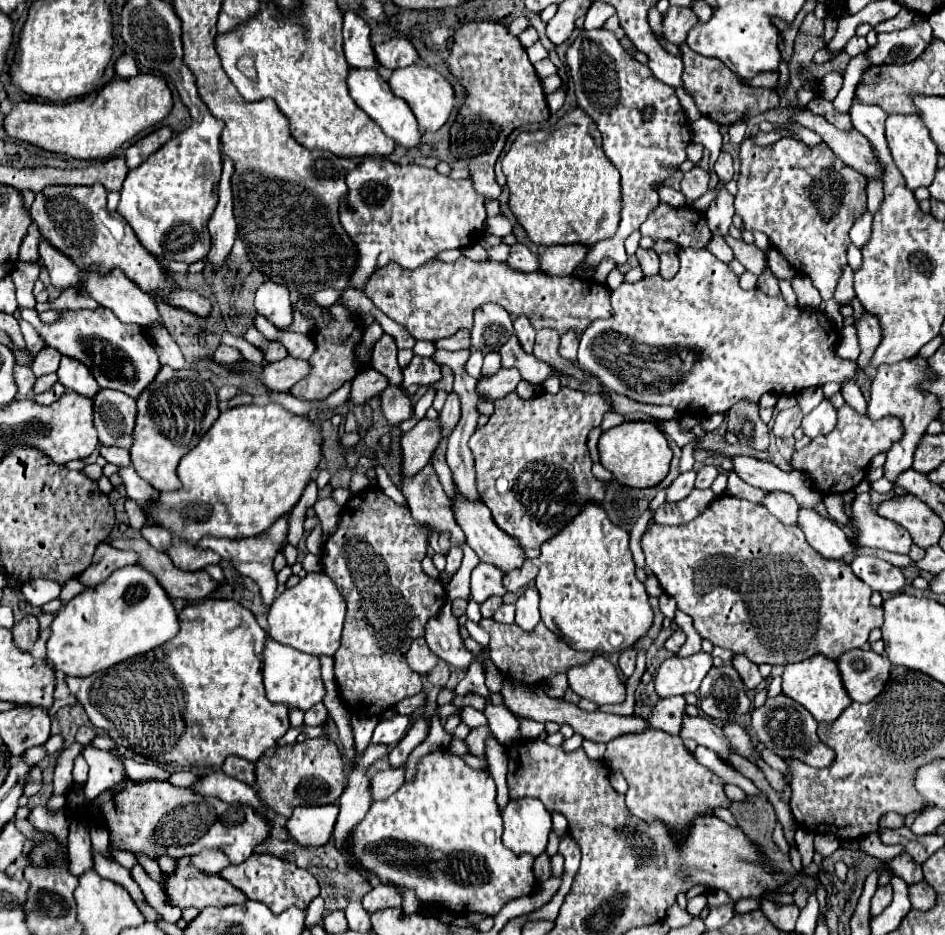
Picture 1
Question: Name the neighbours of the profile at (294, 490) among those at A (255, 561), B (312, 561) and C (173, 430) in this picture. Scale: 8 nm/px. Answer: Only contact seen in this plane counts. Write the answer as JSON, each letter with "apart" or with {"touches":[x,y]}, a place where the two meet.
{"A":{"touches":[240,538]},"B":"apart","C":{"touches":[183,457]}}

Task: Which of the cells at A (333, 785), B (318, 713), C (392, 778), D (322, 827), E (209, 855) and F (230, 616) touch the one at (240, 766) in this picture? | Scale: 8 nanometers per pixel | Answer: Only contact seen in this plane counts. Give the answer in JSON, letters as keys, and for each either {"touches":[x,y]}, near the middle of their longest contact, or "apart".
{"A":{"touches":[254,772]},"B":"apart","C":"apart","D":"apart","E":"apart","F":{"touches":[237,756]}}

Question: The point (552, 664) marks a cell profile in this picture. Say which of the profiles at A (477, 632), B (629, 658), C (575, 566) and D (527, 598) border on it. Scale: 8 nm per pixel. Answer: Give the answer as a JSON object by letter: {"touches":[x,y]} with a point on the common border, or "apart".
{"A":{"touches":[487,632]},"B":"apart","C":{"touches":[565,640]},"D":{"touches":[526,630]}}

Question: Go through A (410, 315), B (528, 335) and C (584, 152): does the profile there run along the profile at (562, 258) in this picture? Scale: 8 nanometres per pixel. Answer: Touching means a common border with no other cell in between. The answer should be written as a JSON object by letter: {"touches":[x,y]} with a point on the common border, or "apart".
{"A":{"touches":[554,275]},"B":"apart","C":{"touches":[568,245]}}

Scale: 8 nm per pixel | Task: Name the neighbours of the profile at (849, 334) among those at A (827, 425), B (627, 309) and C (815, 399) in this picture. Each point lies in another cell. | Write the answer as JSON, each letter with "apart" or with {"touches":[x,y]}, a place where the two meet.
{"A":"apart","B":{"touches":[837,353]},"C":"apart"}

